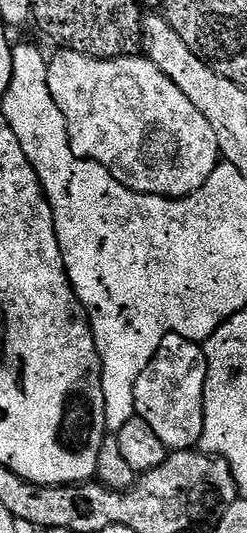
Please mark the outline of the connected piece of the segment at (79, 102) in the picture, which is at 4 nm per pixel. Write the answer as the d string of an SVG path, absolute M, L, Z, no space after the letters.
M60 49L57 52L56 56L48 59L50 97L54 97L54 101L58 101L58 109L62 109L62 117L66 117L68 144L79 159L89 159L102 165L119 183L126 185L131 191L137 191L143 195L164 195L167 199L185 199L198 189L202 189L202 185L208 180L210 173L214 173L217 163L221 162L220 142L214 129L210 129L210 121L206 121L206 117L202 117L202 113L198 113L198 109L194 109L190 97L186 97L186 93L182 93L182 89L178 89L178 85L174 85L174 81L170 81L170 77L162 74L158 65L154 65L152 60L147 57L135 59L137 56L132 53L119 59L95 59L67 49Z

